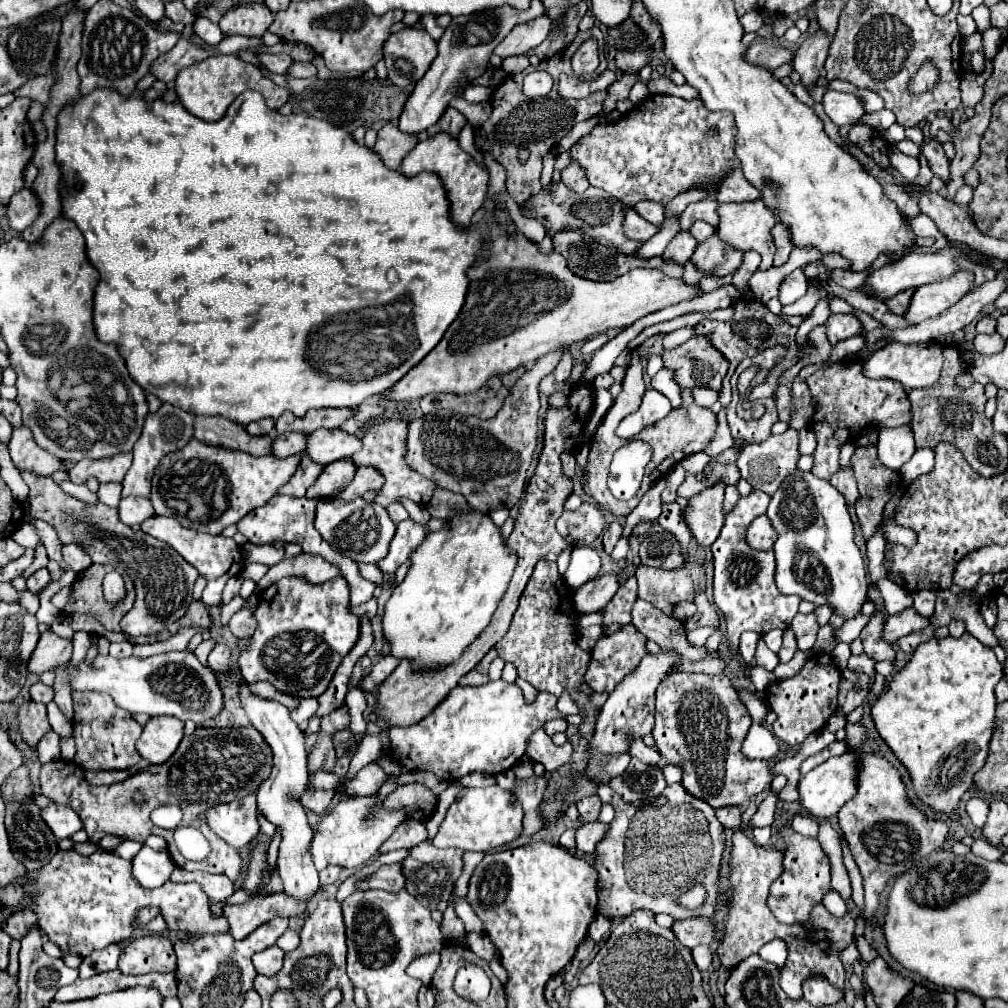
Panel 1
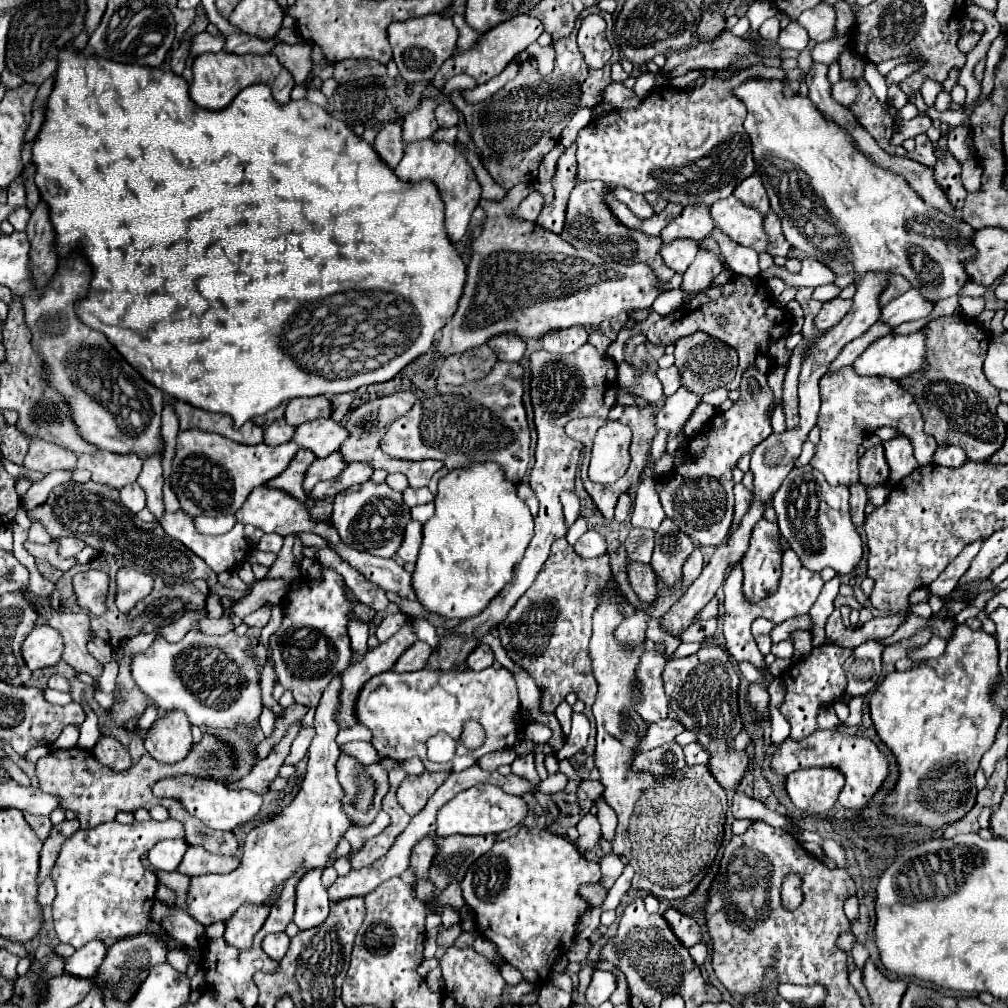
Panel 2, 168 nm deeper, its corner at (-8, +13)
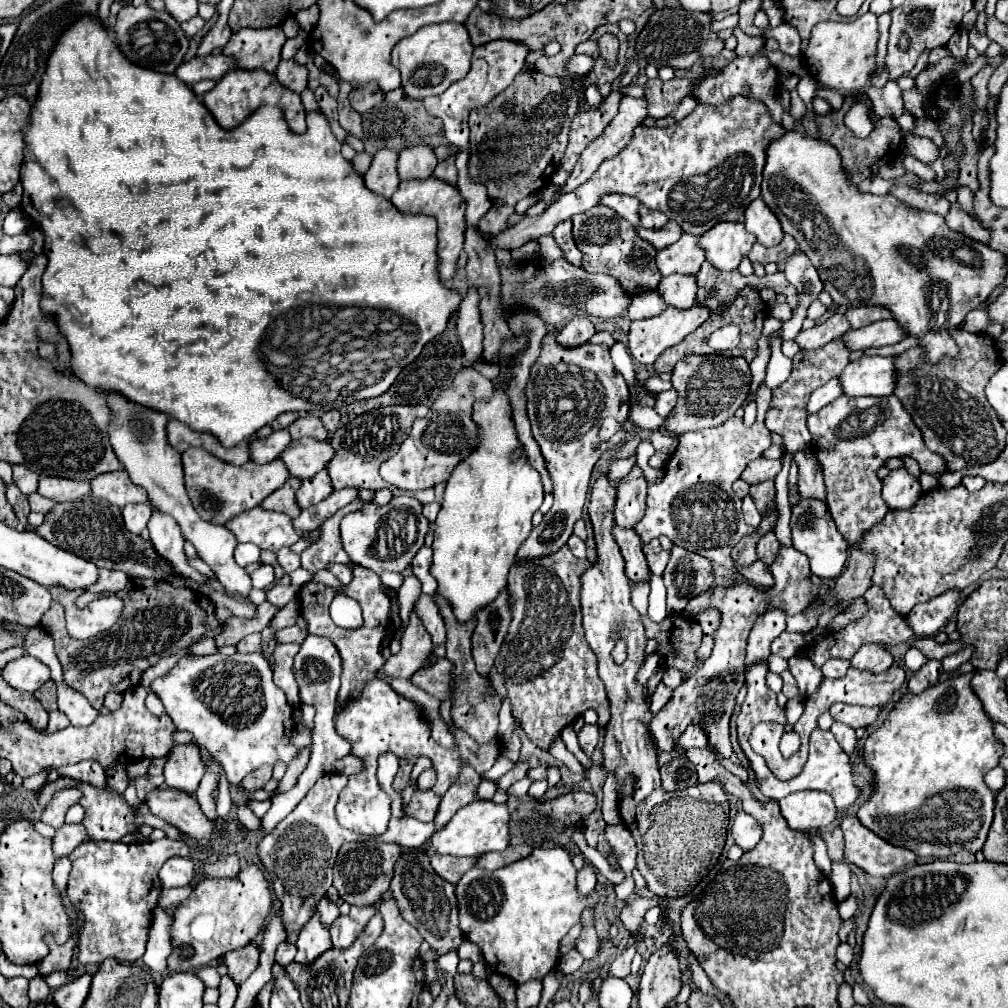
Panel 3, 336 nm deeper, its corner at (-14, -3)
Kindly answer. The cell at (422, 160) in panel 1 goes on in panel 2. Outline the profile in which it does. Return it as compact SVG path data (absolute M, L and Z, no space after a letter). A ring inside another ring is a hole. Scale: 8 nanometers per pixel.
M422 140L416 144L408 144L404 148L404 158L400 160L398 168L394 168L394 174L404 180L404 182L422 182L422 180L432 180L434 186L440 192L440 198L446 206L444 214L444 226L450 236L452 244L458 244L458 240L466 234L466 228L470 224L472 212L480 202L480 184L476 182L474 170L466 162L466 158L460 154L460 150L454 144L434 144L432 140Z

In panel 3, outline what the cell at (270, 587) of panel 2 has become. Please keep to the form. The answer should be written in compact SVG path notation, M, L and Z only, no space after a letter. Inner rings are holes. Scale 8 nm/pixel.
M282 548L278 554L278 564L284 568L284 572L294 572L300 568L300 556L294 554L290 548Z

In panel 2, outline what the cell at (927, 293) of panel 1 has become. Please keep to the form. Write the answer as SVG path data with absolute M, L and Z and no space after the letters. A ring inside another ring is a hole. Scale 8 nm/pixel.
M912 288L906 294L892 300L890 304L882 306L878 320L884 324L890 324L894 328L894 326L908 322L908 320L926 318L930 312L932 312L932 302L922 298L922 294L916 288Z

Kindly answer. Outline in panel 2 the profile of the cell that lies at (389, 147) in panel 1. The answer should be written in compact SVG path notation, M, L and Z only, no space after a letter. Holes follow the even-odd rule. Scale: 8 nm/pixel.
M392 122L386 124L378 132L378 136L376 136L372 146L374 146L376 154L380 156L380 160L386 162L388 168L394 170L398 166L398 162L402 160L402 156L404 156L404 142L402 142L400 124L392 124Z

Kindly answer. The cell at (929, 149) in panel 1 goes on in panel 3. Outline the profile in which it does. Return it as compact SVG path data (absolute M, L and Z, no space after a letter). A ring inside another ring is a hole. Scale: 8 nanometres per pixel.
M954 202L952 206L950 206L950 210L948 210L948 214L946 214L946 224L952 228L952 230L956 230L956 232L962 232L962 234L966 234L968 238L974 238L974 240L978 240L978 242L988 242L988 230L986 228L982 228L980 226L980 222L976 222L962 206L960 206L960 202Z

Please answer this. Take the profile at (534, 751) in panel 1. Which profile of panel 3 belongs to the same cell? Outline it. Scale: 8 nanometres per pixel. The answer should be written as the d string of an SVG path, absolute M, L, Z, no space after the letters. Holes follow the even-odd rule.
M584 724L584 728L578 732L578 742L580 748L586 752L586 756L592 756L594 746L598 742L598 724Z

